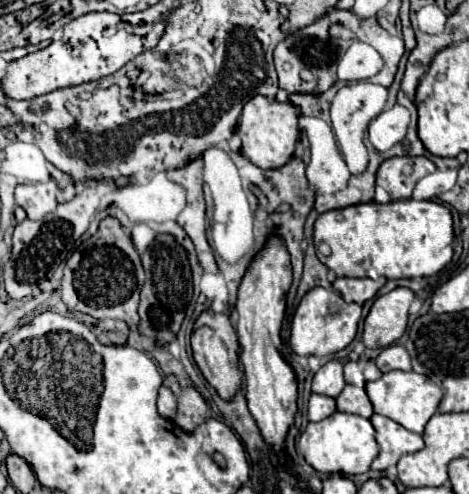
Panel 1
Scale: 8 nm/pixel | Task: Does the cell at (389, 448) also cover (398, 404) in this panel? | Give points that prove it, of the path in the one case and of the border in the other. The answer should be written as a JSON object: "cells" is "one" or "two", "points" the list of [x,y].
{"cells":"two","points":[[375,414],[393,419],[402,427],[408,429],[408,431],[423,434]]}

